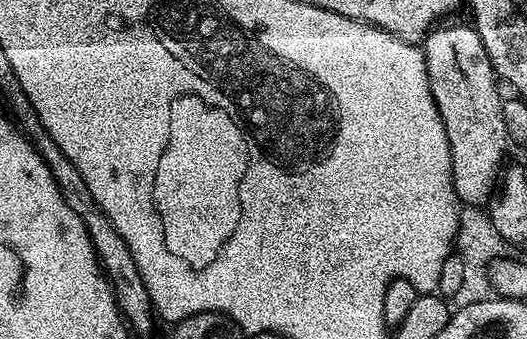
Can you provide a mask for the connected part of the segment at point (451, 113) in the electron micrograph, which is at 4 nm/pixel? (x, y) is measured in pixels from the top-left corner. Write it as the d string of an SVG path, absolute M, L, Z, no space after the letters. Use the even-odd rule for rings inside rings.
M443 22L432 28L428 32L426 40L421 44L425 66L429 74L429 90L433 90L433 102L437 102L437 110L441 114L441 122L445 126L445 134L449 138L453 186L464 205L483 206L496 195L501 183L501 173L505 168L503 151L509 147L505 117L501 115L501 106L505 96L504 93L499 93L500 81L496 77L495 67L491 64L489 54L477 34L477 30L470 23L447 23L451 22Z

